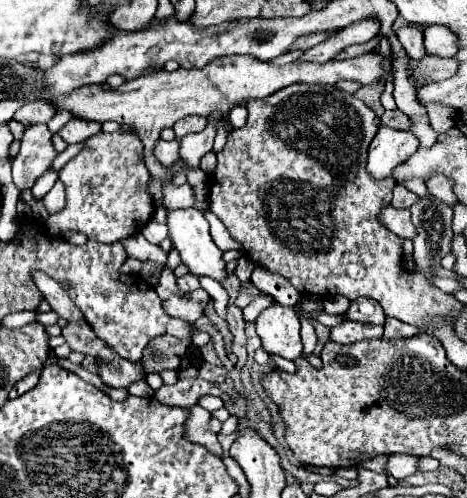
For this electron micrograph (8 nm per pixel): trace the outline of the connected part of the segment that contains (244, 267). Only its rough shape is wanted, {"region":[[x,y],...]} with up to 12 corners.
{"region":[[246,256],[238,259],[235,275],[249,282],[255,264]]}

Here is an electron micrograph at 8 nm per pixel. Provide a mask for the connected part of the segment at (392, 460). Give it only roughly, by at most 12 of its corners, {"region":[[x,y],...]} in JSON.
{"region":[[389,456],[387,470],[403,480],[419,470],[419,458]]}

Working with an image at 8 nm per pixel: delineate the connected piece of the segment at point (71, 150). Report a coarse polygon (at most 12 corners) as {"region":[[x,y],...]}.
{"region":[[79,144],[67,146],[53,164],[53,170],[59,170],[67,160],[77,156]]}

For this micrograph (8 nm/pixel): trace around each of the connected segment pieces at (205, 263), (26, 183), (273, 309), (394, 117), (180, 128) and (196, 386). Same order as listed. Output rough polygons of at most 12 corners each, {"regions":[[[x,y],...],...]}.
{"regions":[[[171,210],[169,238],[191,274],[223,280],[223,252],[199,210]],[[47,124],[25,128],[13,182],[29,190],[57,154]],[[275,302],[257,318],[265,352],[303,354],[299,316]],[[385,110],[381,124],[409,130],[413,122],[405,112]],[[193,114],[173,126],[175,136],[201,132],[207,118]],[[201,378],[164,384],[154,397],[189,408],[205,394],[229,400],[213,382]]]}

